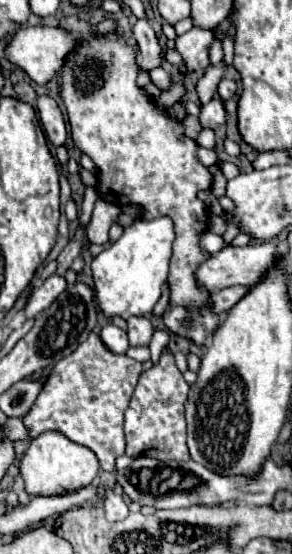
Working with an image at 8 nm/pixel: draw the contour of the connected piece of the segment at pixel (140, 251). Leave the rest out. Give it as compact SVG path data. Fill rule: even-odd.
M156 218L150 222L134 220L130 228L108 248L104 248L92 262L94 294L98 308L106 318L120 316L128 320L130 316L148 316L168 278L168 262L172 256L174 224L168 218Z

